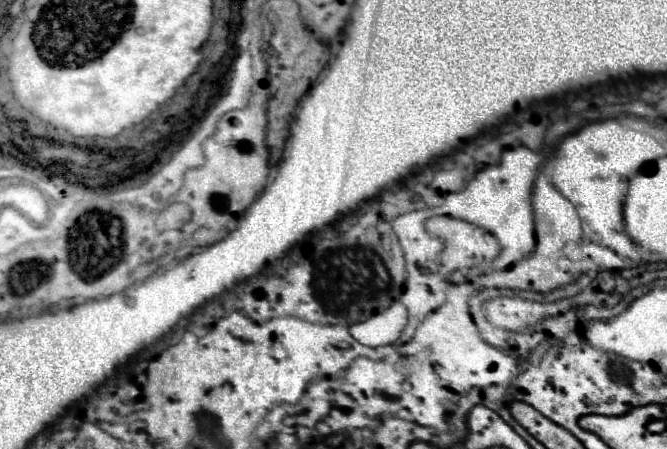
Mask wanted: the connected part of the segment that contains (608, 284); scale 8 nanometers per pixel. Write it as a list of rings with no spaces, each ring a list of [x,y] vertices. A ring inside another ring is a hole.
[[[600,272],[596,280],[598,280],[598,288],[602,292],[606,292],[606,294],[614,292],[614,276],[612,276],[612,272]]]

